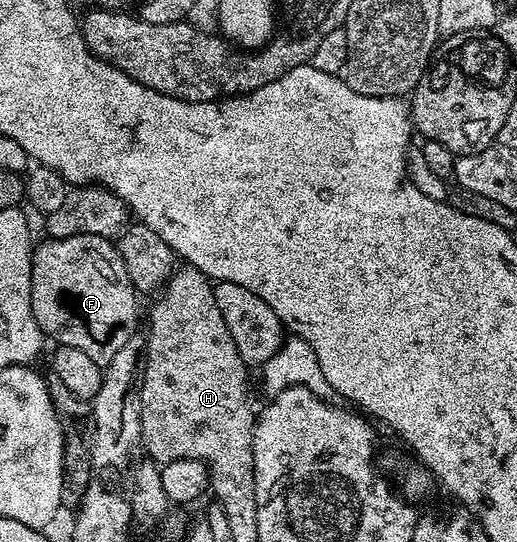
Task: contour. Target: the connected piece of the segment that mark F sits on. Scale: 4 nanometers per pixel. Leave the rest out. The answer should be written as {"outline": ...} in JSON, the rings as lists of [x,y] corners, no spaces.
{"outline":[[[78,234],[68,238],[47,238],[43,240],[40,246],[38,243],[34,247],[31,256],[31,307],[33,308],[33,316],[43,330],[44,335],[48,339],[56,338],[54,341],[58,345],[68,346],[69,348],[81,348],[81,352],[86,352],[89,356],[93,356],[93,360],[97,360],[101,364],[111,362],[113,356],[117,356],[117,352],[121,352],[121,348],[125,348],[125,344],[130,338],[136,337],[137,330],[135,330],[135,325],[139,322],[139,306],[135,303],[135,297],[137,297],[135,285],[129,280],[129,272],[125,272],[125,264],[119,255],[118,245],[110,238],[102,238],[92,234]]]}

